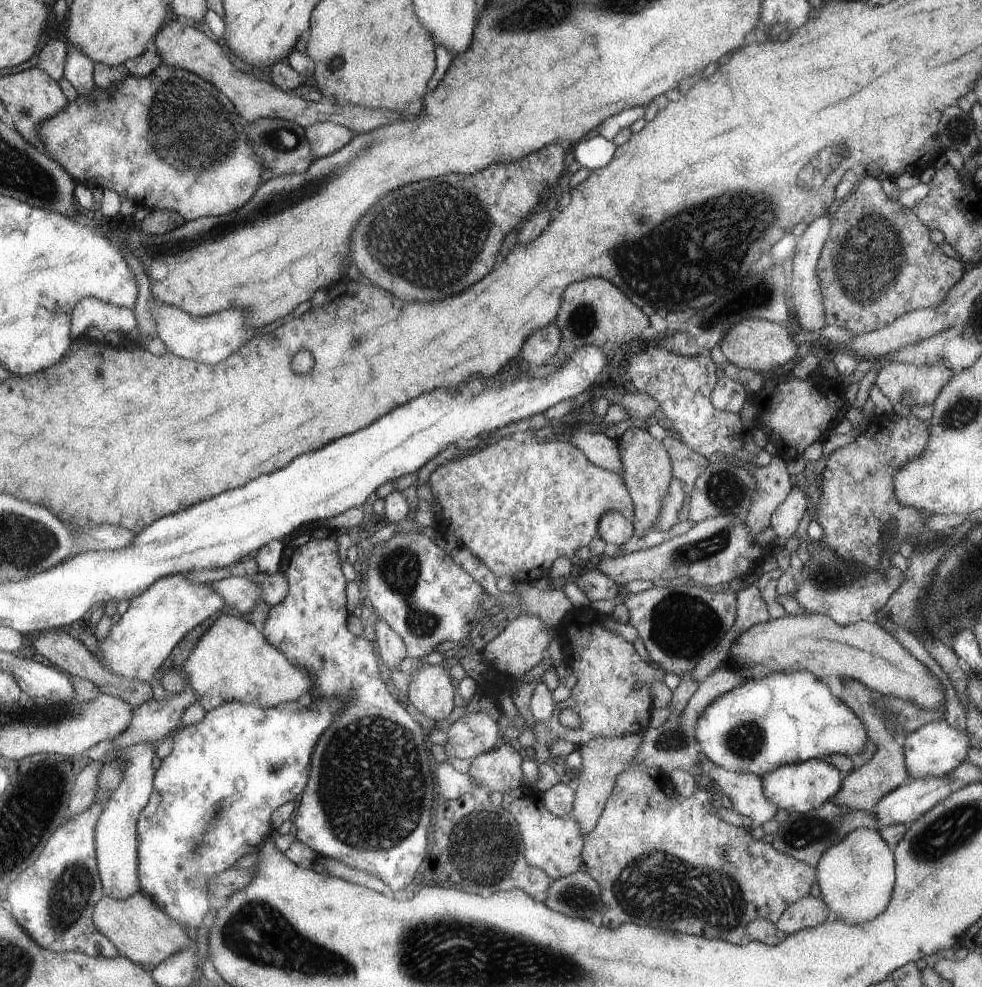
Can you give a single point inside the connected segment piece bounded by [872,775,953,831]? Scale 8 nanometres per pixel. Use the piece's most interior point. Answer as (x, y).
(907, 802)

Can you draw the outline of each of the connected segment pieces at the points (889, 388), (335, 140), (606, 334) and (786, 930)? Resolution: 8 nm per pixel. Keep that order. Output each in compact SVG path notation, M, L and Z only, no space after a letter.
M893 361L878 370L873 385L892 405L902 402L910 407L913 404L931 403L951 377L951 368L948 369L943 361L932 365Z
M317 123L308 126L305 131L313 159L333 154L353 136L350 130L335 123Z
M585 278L585 280L572 282L563 290L560 310L553 322L560 330L563 344L580 346L595 345L603 348L605 342L616 344L627 343L641 334L647 328L647 316L635 308L613 284L601 278Z
M801 897L789 905L774 922L781 937L796 933L798 930L817 926L827 920L828 908L819 897Z

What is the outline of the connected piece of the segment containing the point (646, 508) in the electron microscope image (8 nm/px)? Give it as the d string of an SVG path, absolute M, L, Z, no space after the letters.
M628 427L619 438L615 439L615 442L623 465L621 478L627 484L633 502L633 510L629 516L633 535L640 538L655 526L657 514L661 510L661 498L667 494L667 486L671 482L670 456L661 441L653 438L647 429Z

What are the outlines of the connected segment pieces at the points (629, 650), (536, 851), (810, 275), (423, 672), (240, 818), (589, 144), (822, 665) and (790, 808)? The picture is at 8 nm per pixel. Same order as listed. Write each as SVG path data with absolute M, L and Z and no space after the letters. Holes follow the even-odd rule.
M588 605L571 607L557 625L556 639L562 645L564 660L571 674L576 677L576 682L570 688L569 697L554 704L552 715L543 722L536 721L531 727L534 735L533 758L538 763L557 738L579 747L595 737L613 738L629 733L642 733L649 728L650 688L655 682L653 676L658 674L658 680L663 682L665 672L649 668L637 656L629 642L625 642L621 635L605 629L600 616L607 615L594 611ZM565 708L570 708L577 714L579 726L570 728L559 723L557 714Z
M518 788L504 791L500 806L516 819L524 841L525 862L542 870L549 879L554 880L578 870L582 858L582 834L579 823L567 817L557 817L542 803L542 797L535 792L520 793Z
M830 207L830 210L825 211L825 214L820 214L819 218L814 218L807 224L803 234L798 236L796 240L794 255L791 260L792 268L789 274L789 285L793 292L792 301L796 312L795 319L800 324L801 330L808 330L809 332L818 331L825 326L816 264L832 223L830 221L831 213L832 208Z
M421 665L409 674L408 691L404 697L408 704L434 721L447 718L456 705L456 683L445 667Z
M303 694L299 701L299 710L277 710L276 707L265 709L252 704L227 701L216 708L209 710L197 724L189 725L170 734L174 741L173 750L157 767L156 778L152 782L151 796L140 814L138 834L140 838L139 874L142 890L162 911L165 911L173 920L176 920L185 930L197 930L201 920L211 908L209 907L208 882L211 876L223 872L233 866L233 863L243 854L256 853L261 844L271 836L271 812L287 801L293 801L304 792L308 780L308 769L311 766L311 754L319 736L332 722L332 718L344 707L350 699L313 699Z
M591 133L574 143L574 164L578 168L589 170L601 168L611 160L613 150L615 145L612 141L605 140L599 133Z
M803 613L800 615L783 615L776 619L769 618L764 623L757 623L736 636L731 643L723 662L730 662L731 670L744 679L760 679L769 673L792 673L809 671L822 679L837 675L849 677L860 682L875 694L894 696L924 709L935 709L944 704L943 687L938 679L909 651L870 619L857 621L850 625L838 625L825 615Z
M808 759L790 765L778 766L772 772L761 776L764 794L776 808L783 808L788 813L804 813L819 808L832 794L835 794L843 776L833 765L821 759Z

